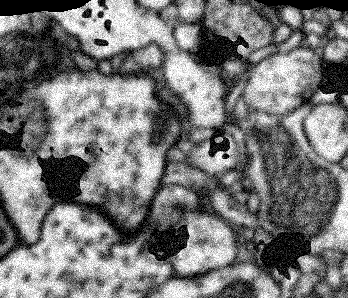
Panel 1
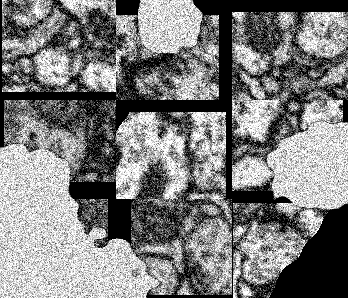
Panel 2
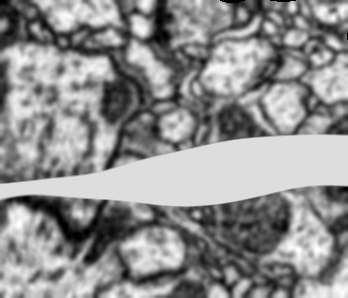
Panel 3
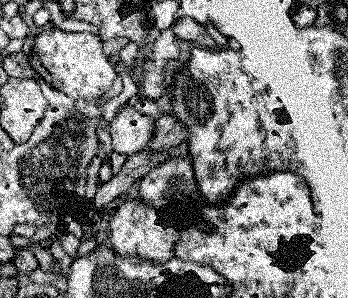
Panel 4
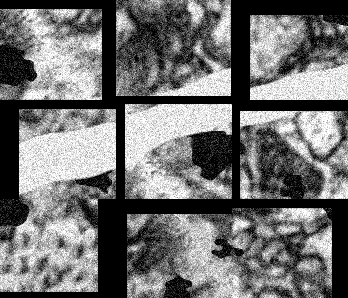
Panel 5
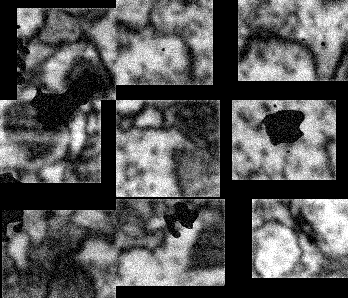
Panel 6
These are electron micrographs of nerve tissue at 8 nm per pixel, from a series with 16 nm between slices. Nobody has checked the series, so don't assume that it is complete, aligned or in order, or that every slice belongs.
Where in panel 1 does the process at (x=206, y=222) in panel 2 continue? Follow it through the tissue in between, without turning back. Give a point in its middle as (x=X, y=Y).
(x=282, y=82)

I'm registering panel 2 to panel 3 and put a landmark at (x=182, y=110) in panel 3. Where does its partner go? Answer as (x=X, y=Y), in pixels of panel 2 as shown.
(x=64, y=81)

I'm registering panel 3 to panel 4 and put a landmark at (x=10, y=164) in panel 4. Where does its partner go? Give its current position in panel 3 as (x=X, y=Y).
(x=296, y=207)

